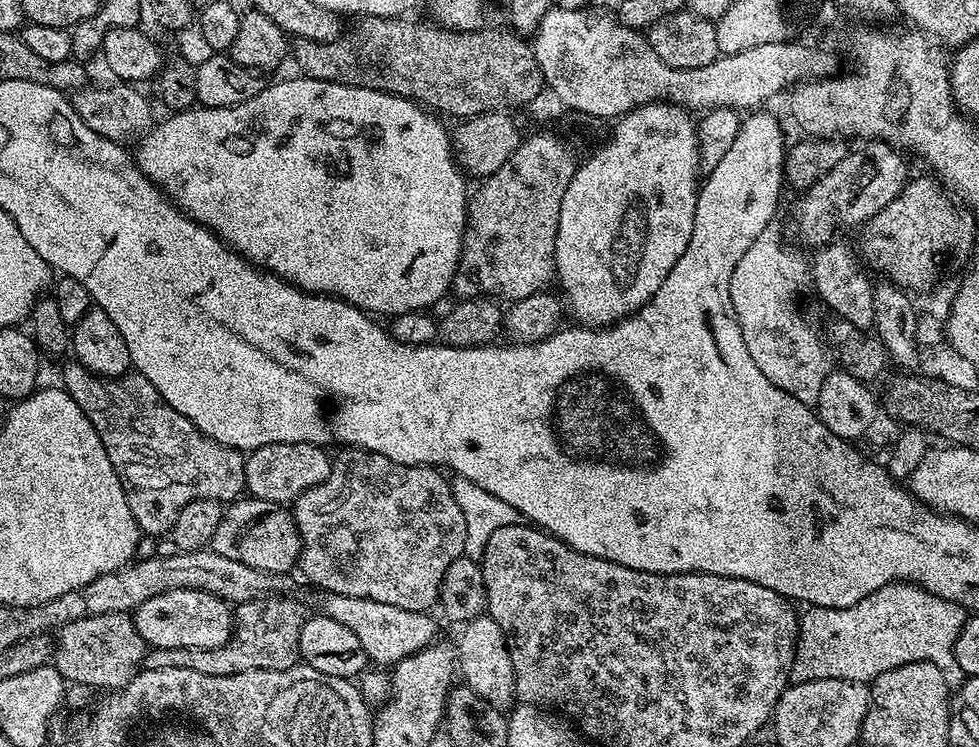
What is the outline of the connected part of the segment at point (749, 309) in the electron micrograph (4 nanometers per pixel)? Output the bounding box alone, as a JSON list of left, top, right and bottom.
[730,226,829,405]

